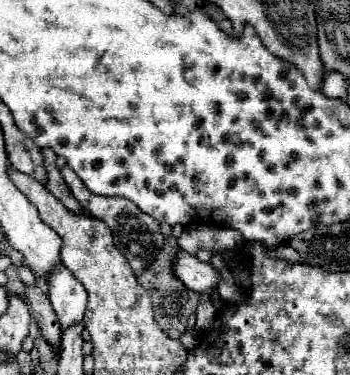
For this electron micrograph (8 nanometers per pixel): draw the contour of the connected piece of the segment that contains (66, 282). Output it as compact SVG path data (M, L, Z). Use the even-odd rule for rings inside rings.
M60 265L48 277L48 295L50 295L52 307L58 315L62 331L66 331L68 327L76 325L84 319L88 293L86 293L84 285L64 265Z

